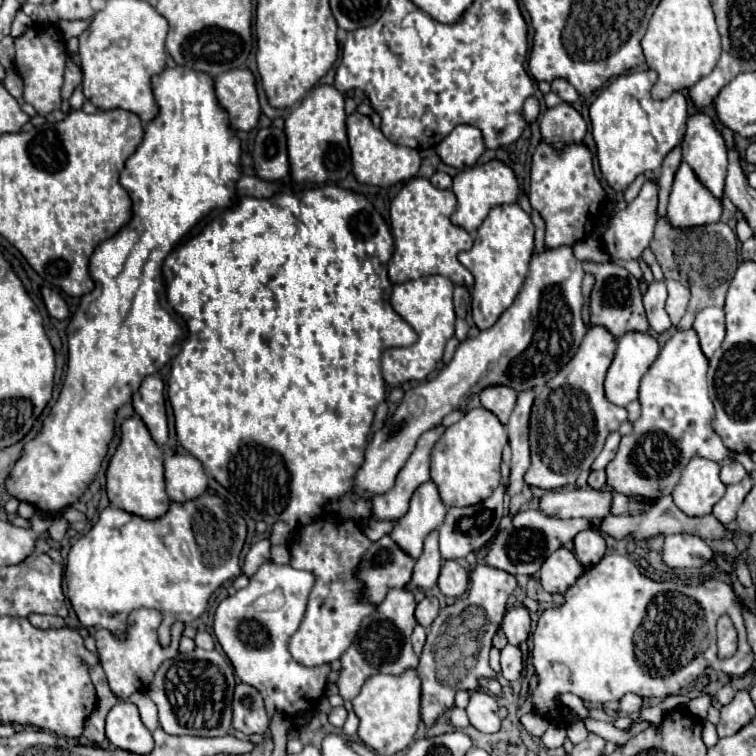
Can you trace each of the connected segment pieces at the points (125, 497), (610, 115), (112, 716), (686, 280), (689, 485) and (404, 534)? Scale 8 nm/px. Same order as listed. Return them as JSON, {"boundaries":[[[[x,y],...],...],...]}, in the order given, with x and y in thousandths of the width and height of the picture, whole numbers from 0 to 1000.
{"boundaries":[[[[175,550],[161,561],[159,579],[159,590],[140,622],[140,653],[146,659],[146,667],[185,685],[206,688],[217,683],[228,667],[217,648],[217,601],[198,579],[196,566],[183,550]]],[[[831,95],[810,106],[780,140],[783,180],[788,188],[794,228],[804,246],[825,254],[844,230],[870,225],[881,204],[902,188],[907,172],[907,130],[892,122],[884,132],[862,132],[860,119],[868,111],[868,95]]],[[[156,929],[140,950],[140,976],[159,992],[175,997],[198,997],[204,976],[188,958],[185,942],[172,929]]],[[[873,288],[868,296],[868,307],[865,307],[865,317],[860,320],[860,328],[868,336],[870,349],[876,352],[878,368],[897,370],[905,378],[910,378],[910,384],[915,386],[905,426],[897,429],[897,437],[915,434],[918,418],[929,407],[958,405],[963,376],[971,368],[971,360],[976,352],[976,315],[963,296],[947,294],[937,299],[897,304],[897,302],[889,302],[881,288]]],[[[918,606],[905,619],[902,635],[889,651],[894,669],[910,683],[939,680],[944,667],[960,651],[960,643],[955,640],[950,627],[952,614],[934,606]]],[[[569,635],[548,651],[542,661],[542,675],[532,688],[521,693],[516,712],[540,735],[553,741],[558,733],[561,712],[587,690],[587,683],[590,683],[590,669],[582,661],[577,640]]]]}

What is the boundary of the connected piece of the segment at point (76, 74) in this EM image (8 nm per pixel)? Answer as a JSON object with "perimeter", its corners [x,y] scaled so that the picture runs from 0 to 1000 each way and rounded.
{"perimeter":[[[90,77],[90,85],[87,85],[87,98],[85,98],[85,114],[82,114],[82,130],[90,132],[98,122],[98,116],[108,108],[108,95],[106,90],[95,82],[95,77]]]}

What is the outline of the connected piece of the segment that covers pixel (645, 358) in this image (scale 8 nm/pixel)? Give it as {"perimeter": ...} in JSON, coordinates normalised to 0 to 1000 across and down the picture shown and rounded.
{"perimeter":[[[825,442],[815,455],[815,468],[799,503],[802,526],[815,537],[839,532],[844,526],[847,503],[870,474],[870,466],[870,452],[860,442]]]}

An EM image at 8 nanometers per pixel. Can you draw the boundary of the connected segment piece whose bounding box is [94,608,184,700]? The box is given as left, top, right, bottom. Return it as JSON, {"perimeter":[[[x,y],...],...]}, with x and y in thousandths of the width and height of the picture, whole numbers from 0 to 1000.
{"perimeter":[[[185,804],[169,812],[169,839],[164,847],[151,844],[143,833],[127,833],[124,844],[127,844],[127,857],[130,857],[130,868],[132,868],[132,878],[140,889],[146,913],[151,915],[151,921],[156,926],[169,923],[177,915],[190,915],[206,886],[214,881],[217,873],[230,870],[235,865],[235,849],[241,844],[243,836],[243,825],[233,823],[228,831],[228,852],[222,857],[214,857],[209,852],[209,829],[214,821],[214,812],[205,806]]]}

